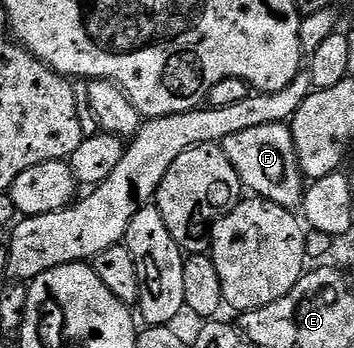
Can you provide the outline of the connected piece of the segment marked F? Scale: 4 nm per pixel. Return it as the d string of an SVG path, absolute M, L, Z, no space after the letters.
M287 123L270 126L254 126L254 130L242 130L222 141L230 166L238 170L241 185L257 197L272 200L289 210L301 207L306 181L296 161L296 147L292 141L292 130Z

